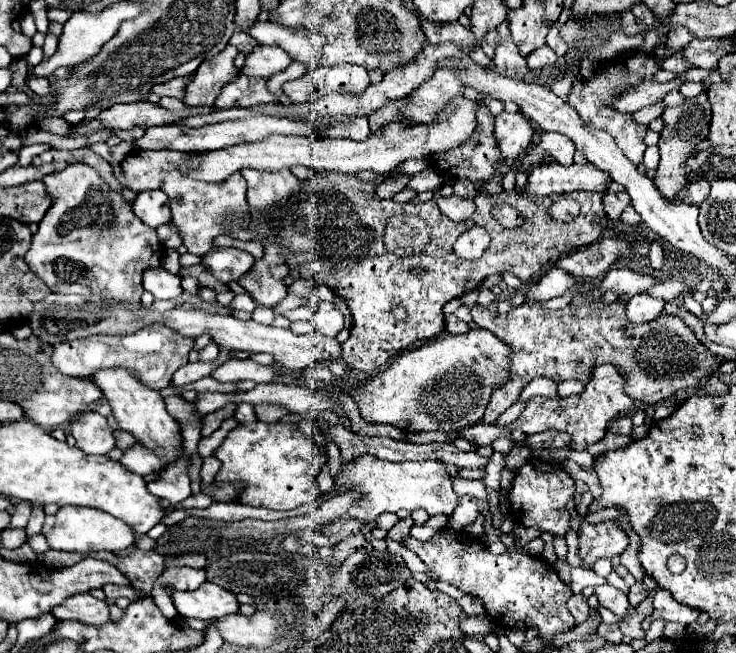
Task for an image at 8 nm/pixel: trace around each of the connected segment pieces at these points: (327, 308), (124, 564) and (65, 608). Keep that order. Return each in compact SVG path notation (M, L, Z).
M321 302L313 322L315 330L329 338L335 338L343 330L343 314L335 308L333 302Z
M135 548L129 556L119 558L119 570L129 578L131 588L139 590L143 598L151 598L155 580L161 576L165 562L155 552Z
M79 594L65 600L65 604L55 608L57 620L79 620L87 626L103 626L109 622L109 604L105 600L97 600L91 594Z

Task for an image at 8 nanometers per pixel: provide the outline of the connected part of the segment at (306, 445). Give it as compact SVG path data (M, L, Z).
M241 422L227 434L213 456L221 462L221 470L215 476L217 484L243 484L239 494L241 504L255 504L269 510L293 510L315 500L317 474L327 464L325 448L315 446L293 422Z

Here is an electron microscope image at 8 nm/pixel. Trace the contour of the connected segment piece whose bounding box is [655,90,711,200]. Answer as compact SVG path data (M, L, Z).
M703 90L699 96L695 98L687 98L683 104L679 106L667 106L663 112L663 130L661 130L661 140L659 140L659 154L661 154L661 162L657 168L657 188L661 188L661 192L665 192L665 196L669 196L669 200L675 200L677 192L687 184L687 170L683 168L685 160L691 158L695 144L699 144L701 140L707 138L709 134L709 118L711 118L711 106L709 106L709 98L707 92Z

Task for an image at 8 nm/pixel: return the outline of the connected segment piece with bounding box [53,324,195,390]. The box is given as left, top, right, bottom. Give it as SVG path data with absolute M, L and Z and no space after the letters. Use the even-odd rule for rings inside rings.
M151 324L149 328L143 328L141 332L129 334L129 336L89 336L89 338L77 338L69 340L65 344L53 346L53 364L61 368L63 374L69 376L81 376L89 378L93 372L101 368L113 368L123 366L127 368L137 380L141 380L145 386L153 390L161 390L171 384L171 376L177 368L187 364L187 356L193 348L193 340L185 338L161 324Z

